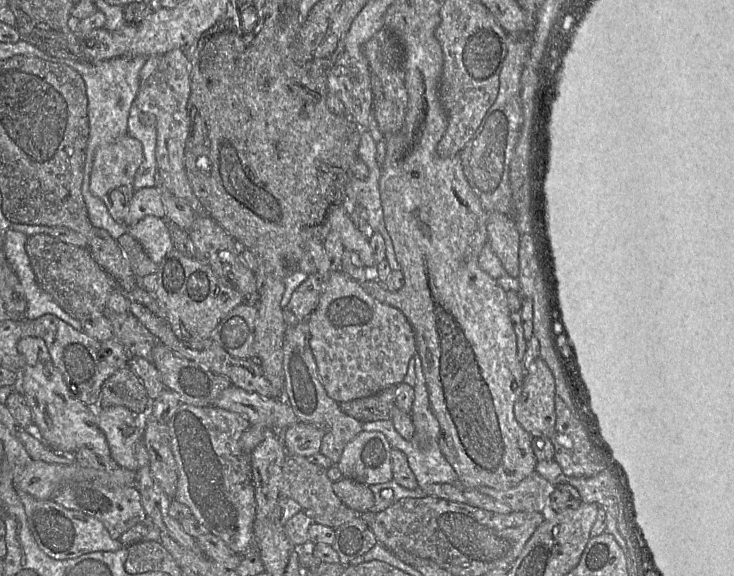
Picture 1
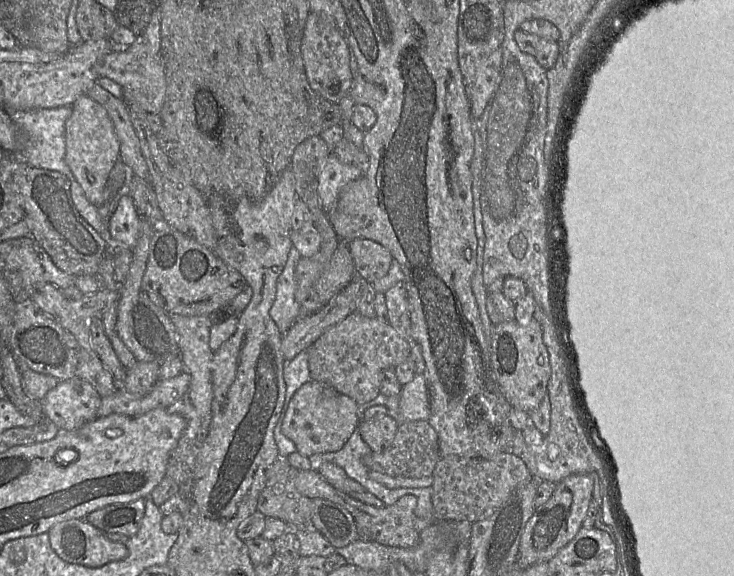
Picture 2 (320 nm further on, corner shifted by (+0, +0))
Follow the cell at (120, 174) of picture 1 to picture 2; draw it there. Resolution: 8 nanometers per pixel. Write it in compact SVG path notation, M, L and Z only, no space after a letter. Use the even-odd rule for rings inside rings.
M88 95L79 96L72 104L72 114L65 124L65 162L81 185L86 198L96 207L104 201L109 173L120 160L120 142L105 108Z

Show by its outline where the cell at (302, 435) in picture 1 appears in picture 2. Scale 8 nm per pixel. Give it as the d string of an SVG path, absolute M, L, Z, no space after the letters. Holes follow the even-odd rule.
M310 380L291 398L284 417L282 433L295 444L299 454L311 457L314 454L342 449L358 424L358 404L352 398L330 385Z

